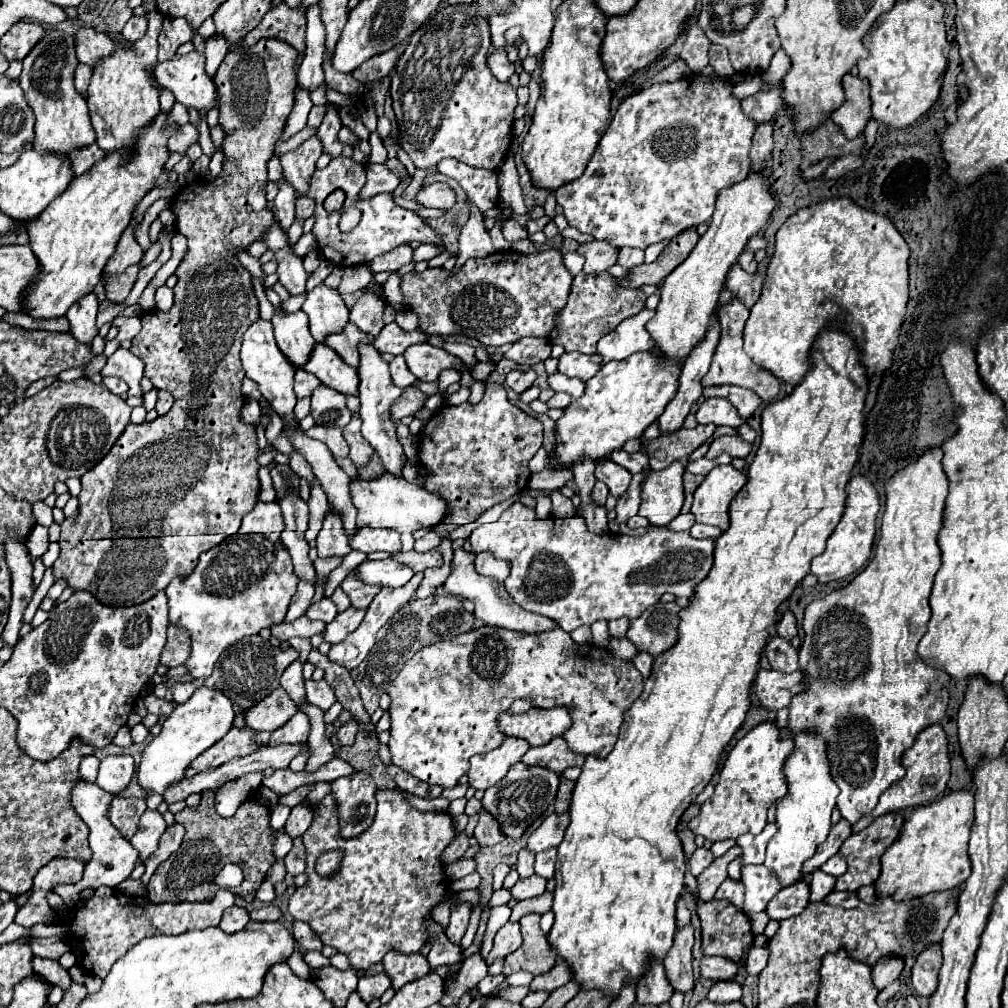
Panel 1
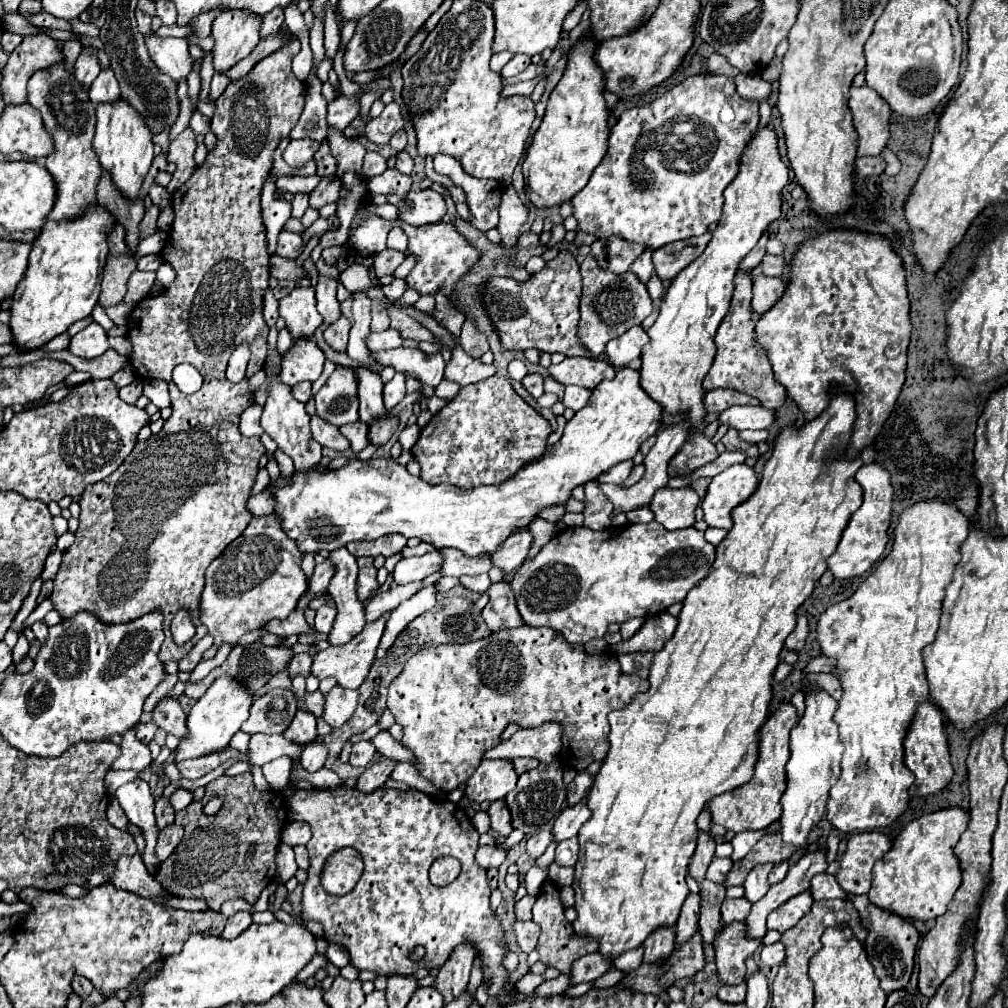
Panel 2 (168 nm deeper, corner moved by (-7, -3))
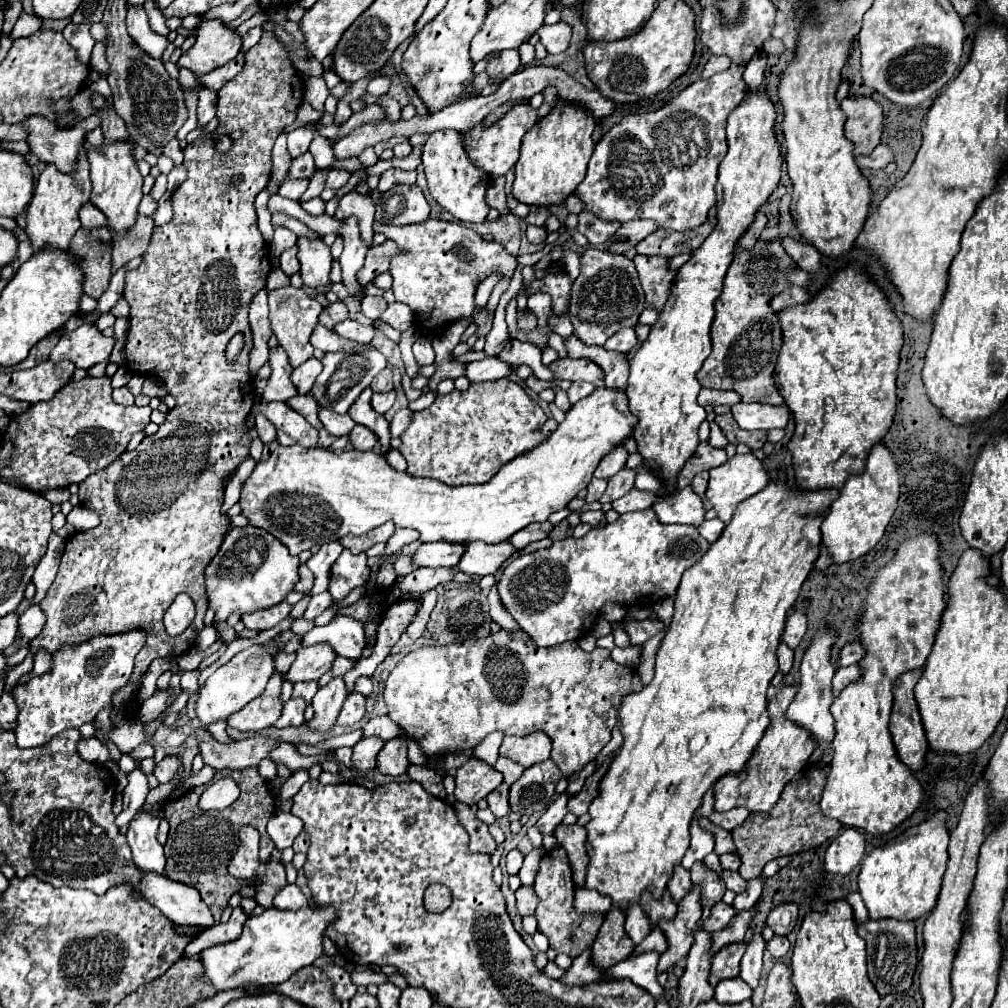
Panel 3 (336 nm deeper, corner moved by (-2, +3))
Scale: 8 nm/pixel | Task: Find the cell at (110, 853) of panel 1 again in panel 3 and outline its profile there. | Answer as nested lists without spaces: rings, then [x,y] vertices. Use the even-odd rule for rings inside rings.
[[[143,873],[143,897],[165,917],[169,917],[175,925],[197,925],[211,927],[215,925],[211,909],[199,897],[199,891],[191,885],[175,883],[167,877],[159,877],[155,873]]]

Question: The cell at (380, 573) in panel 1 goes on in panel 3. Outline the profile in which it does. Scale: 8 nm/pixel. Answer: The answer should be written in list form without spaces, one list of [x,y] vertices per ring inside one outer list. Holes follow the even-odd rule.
[[[423,543],[415,553],[413,561],[419,567],[455,567],[459,557],[463,557],[465,545],[447,545],[439,543]]]

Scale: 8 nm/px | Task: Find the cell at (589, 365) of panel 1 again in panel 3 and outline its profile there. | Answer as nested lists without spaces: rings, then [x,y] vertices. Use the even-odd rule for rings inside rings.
[[[565,357],[565,359],[557,359],[555,363],[551,363],[549,369],[555,373],[557,379],[589,381],[589,383],[595,383],[597,387],[603,385],[603,369],[591,359]]]

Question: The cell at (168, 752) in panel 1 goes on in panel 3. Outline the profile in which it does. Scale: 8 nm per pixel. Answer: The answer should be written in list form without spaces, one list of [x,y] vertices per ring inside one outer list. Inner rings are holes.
[[[253,645],[241,653],[237,653],[231,661],[221,665],[203,685],[199,691],[199,701],[197,701],[197,715],[201,723],[207,727],[209,723],[217,719],[227,719],[231,713],[243,709],[249,701],[259,697],[269,681],[269,677],[275,673],[273,667],[273,655],[267,653],[263,645]]]

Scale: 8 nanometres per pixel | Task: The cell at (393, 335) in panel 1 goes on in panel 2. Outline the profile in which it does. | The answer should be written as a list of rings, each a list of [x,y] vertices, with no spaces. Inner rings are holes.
[[[386,329],[382,333],[370,333],[366,339],[366,345],[370,351],[388,351],[396,349],[404,343],[404,337],[396,329]]]

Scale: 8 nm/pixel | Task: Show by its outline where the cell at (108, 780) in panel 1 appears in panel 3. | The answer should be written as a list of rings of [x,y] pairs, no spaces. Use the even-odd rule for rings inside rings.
[[[137,813],[129,825],[127,841],[133,849],[133,861],[141,871],[151,871],[157,875],[165,875],[165,855],[163,847],[157,841],[159,819],[149,813]]]

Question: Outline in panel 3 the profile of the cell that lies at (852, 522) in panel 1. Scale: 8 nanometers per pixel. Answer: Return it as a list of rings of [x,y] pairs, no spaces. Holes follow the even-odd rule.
[[[877,443],[869,453],[865,471],[861,475],[851,477],[845,483],[845,487],[839,491],[839,497],[833,501],[829,509],[829,515],[821,523],[821,537],[833,557],[833,563],[841,565],[859,559],[879,543],[887,523],[891,521],[897,509],[897,497],[899,475],[891,451],[883,443]]]

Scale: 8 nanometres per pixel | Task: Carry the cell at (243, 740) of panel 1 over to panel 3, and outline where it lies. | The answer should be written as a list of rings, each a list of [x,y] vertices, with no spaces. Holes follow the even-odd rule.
[[[167,755],[163,761],[157,763],[153,775],[155,775],[155,779],[159,783],[167,783],[167,781],[173,779],[173,775],[175,775],[175,771],[177,771],[179,765],[181,765],[181,761],[177,759],[177,755]]]

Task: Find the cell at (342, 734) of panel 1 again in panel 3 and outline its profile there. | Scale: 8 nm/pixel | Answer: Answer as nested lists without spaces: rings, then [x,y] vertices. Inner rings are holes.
[[[369,737],[369,739],[361,739],[355,747],[353,747],[353,763],[355,769],[371,773],[377,765],[377,753],[383,749],[385,741],[379,737]]]

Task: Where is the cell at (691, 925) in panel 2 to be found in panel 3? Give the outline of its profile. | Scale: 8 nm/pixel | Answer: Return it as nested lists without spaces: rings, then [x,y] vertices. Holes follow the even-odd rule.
[[[677,863],[675,873],[673,873],[673,877],[671,877],[669,885],[667,885],[671,897],[673,897],[675,901],[679,901],[687,891],[691,891],[691,887],[693,887],[693,883],[691,883],[691,879],[689,879],[689,871],[683,869],[681,863]]]

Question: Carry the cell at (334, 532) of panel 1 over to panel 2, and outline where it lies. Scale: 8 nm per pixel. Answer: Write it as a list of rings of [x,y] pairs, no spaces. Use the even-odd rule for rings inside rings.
[[[346,547],[332,551],[328,559],[332,559],[332,567],[336,567],[336,575],[328,585],[328,593],[336,601],[336,609],[338,609],[328,641],[332,645],[344,645],[354,635],[358,635],[366,625],[364,605],[356,595],[358,565],[356,565],[356,557],[350,555]]]

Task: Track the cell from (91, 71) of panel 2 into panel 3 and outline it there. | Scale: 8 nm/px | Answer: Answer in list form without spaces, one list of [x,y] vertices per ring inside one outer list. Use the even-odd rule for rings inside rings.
[[[69,23],[65,29],[63,29],[63,37],[69,41],[71,47],[77,49],[79,53],[79,59],[83,63],[89,63],[89,57],[91,57],[91,49],[95,45],[95,39],[91,37],[89,33],[89,23]]]

